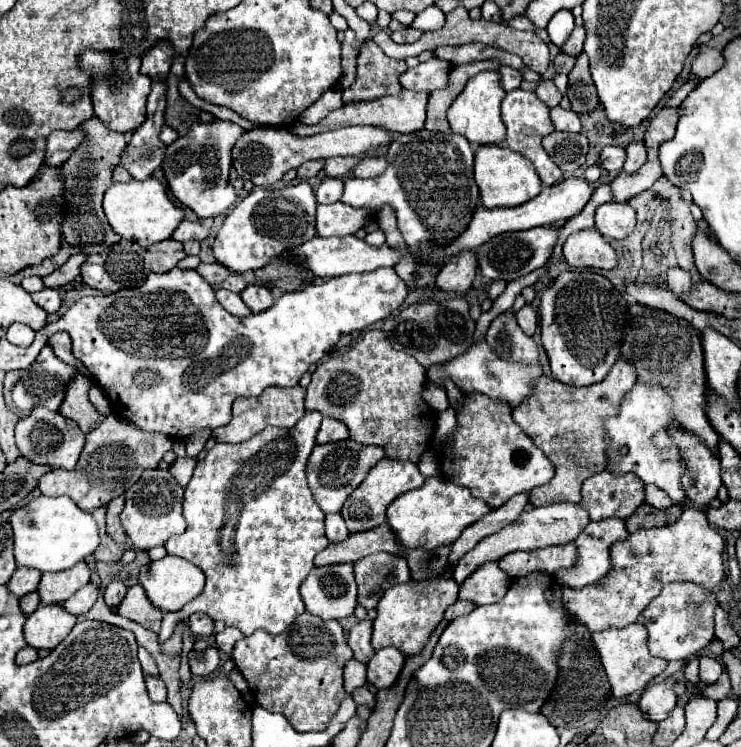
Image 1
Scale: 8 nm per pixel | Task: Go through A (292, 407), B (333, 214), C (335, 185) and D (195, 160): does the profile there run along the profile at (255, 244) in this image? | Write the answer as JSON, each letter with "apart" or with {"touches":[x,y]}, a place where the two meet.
{"A":"apart","B":{"touches":[315,220]},"C":{"touches":[315,197]},"D":{"touches":[234,206]}}

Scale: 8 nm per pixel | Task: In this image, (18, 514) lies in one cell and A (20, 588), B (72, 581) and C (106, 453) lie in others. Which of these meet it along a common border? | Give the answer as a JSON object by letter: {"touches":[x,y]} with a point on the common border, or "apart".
{"A":{"touches":[30,567]},"B":{"touches":[64,568]},"C":{"touches":[71,500]}}

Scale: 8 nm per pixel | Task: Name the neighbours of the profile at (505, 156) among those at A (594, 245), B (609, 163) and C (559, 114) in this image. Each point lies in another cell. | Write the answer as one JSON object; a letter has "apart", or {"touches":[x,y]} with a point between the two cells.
{"A":"apart","B":"apart","C":"apart"}

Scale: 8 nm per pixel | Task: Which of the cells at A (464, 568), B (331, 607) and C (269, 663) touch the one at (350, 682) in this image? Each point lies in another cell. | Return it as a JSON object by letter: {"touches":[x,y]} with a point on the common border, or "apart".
{"A":"apart","B":"apart","C":{"touches":[342,676]}}

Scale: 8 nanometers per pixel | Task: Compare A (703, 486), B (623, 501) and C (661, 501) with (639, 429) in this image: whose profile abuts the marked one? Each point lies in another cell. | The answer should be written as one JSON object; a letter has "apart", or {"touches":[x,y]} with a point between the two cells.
{"A":{"touches":[679,458]},"B":{"touches":[627,472]},"C":{"touches":[663,490]}}

